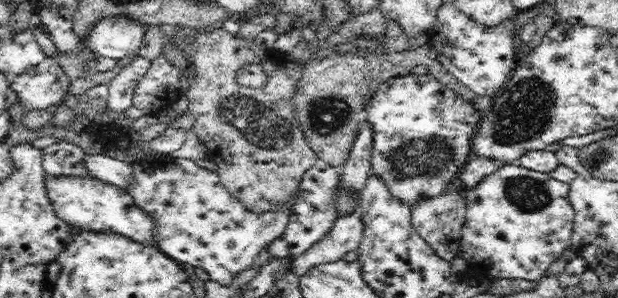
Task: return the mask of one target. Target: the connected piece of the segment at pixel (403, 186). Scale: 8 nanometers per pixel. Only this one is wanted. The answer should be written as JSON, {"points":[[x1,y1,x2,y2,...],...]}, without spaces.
{"points":[[432,71,420,78,413,73,388,78,364,104,363,119,372,130,372,172,383,177,393,195,403,197,410,204,419,197,442,193,450,180,458,176,467,158,472,157,471,139,483,115,461,95,437,81]]}

